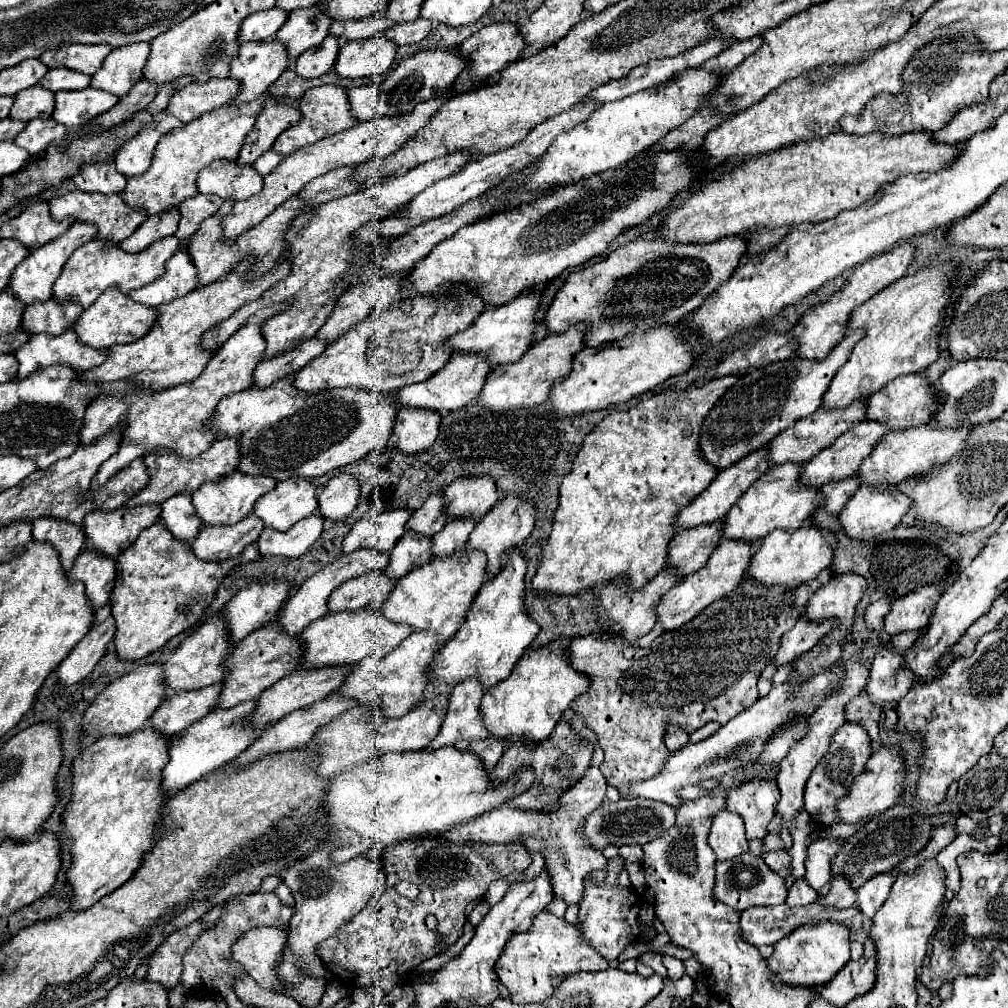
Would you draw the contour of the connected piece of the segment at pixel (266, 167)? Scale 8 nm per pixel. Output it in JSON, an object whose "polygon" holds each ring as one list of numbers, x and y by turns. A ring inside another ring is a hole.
{"polygon":[[266,151,262,157,258,157,258,159,254,161,254,167,260,171,260,175,266,177,282,159,284,159,284,157,278,155,278,153,274,153,274,151]]}

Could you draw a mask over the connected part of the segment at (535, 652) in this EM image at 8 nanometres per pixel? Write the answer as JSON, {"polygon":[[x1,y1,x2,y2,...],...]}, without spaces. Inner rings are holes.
{"polygon":[[550,645,538,649,526,649,516,669,508,679,490,687,482,697,482,715,484,725,494,737,512,737,512,739,532,739,544,741,550,737,554,725,560,721,562,713,570,707,570,703,580,697,590,687,590,679,586,673,576,671,568,661,568,649,550,649]]}

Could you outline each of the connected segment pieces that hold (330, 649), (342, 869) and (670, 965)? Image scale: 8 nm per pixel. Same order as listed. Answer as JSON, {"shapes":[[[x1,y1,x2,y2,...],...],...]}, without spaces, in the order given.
{"shapes":[[[366,605,358,611,342,611,326,615,308,625,300,633,302,643,306,643,300,669,326,667,326,665,354,665,372,653,384,657,386,653,390,653,390,649,396,649,410,633,412,629,408,625,386,621,382,613,374,613,374,605]],[[330,849,314,851,310,857,288,867,284,883,290,887,296,899,296,913,290,919,288,945,284,949,284,963,280,965,280,975,296,985,304,975,324,977,330,981,330,971,318,955,318,945,326,937,334,935,340,925,362,911,370,897,382,895,386,891,386,871,382,861,366,861,366,857,350,859,342,865,330,865]],[[664,957,664,965,666,965,666,969,668,969,668,973,670,973,670,979,680,979,682,975,684,975,684,965,682,965,682,961,680,959,674,959,674,957]]]}

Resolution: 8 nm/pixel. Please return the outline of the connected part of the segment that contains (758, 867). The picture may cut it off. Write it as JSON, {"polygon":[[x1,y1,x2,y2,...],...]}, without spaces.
{"polygon":[[742,853,738,859,728,861,716,861,716,887,714,887,714,899,722,901,738,911,744,911,752,905,780,905,786,901,786,881,778,877,778,873,770,871,770,867,764,863,762,857,754,853]]}

